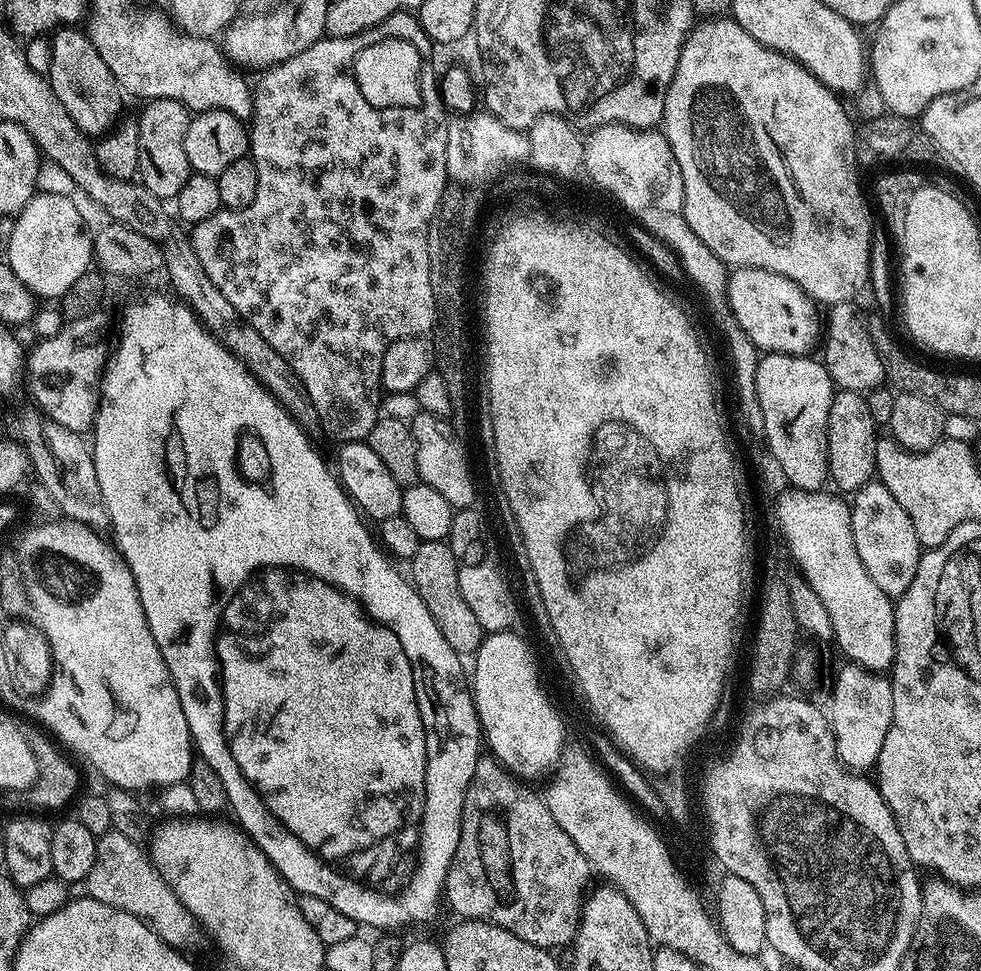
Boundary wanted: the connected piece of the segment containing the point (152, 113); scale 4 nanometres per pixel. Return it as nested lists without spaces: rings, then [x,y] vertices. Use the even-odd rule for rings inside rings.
[[[170,98],[149,100],[143,107],[136,120],[140,152],[143,156],[138,164],[138,172],[144,175],[142,183],[145,188],[149,188],[158,199],[172,202],[175,201],[178,190],[186,186],[186,178],[193,173],[186,158],[186,130],[190,110],[182,102]]]

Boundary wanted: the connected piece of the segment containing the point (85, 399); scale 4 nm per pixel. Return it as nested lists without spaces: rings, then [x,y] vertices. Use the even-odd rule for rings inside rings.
[[[91,319],[74,320],[65,323],[64,329],[54,338],[40,340],[26,356],[26,380],[30,385],[30,396],[41,412],[81,434],[93,427],[96,410],[100,407],[100,382],[104,365],[110,355],[110,344],[92,325]]]

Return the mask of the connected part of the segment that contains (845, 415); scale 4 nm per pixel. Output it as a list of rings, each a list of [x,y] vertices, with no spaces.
[[[837,391],[830,402],[828,419],[828,479],[841,493],[855,494],[876,476],[876,416],[862,392]]]

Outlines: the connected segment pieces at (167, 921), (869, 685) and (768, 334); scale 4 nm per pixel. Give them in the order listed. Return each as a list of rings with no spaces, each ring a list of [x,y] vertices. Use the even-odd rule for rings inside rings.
[[[115,831],[97,836],[94,866],[90,866],[87,879],[88,895],[98,902],[106,902],[106,906],[134,914],[134,918],[150,926],[150,930],[154,930],[154,934],[158,934],[162,942],[166,942],[171,948],[183,949],[184,944],[190,943],[192,935],[198,932],[198,926],[171,886],[153,867],[147,851],[140,847],[137,841]]]
[[[844,662],[836,672],[836,681],[832,684],[832,705],[827,705],[826,712],[830,717],[832,733],[836,736],[836,749],[845,767],[850,770],[875,769],[894,714],[891,679],[860,664]]]
[[[732,268],[728,277],[728,308],[734,314],[734,318],[738,322],[738,326],[742,326],[742,330],[747,334],[752,343],[756,345],[761,353],[781,352],[782,354],[790,354],[791,356],[803,356],[811,353],[812,347],[817,347],[818,341],[822,336],[822,312],[815,300],[811,300],[799,286],[790,278],[786,278],[782,274],[774,274],[770,270],[762,270],[761,268]]]

